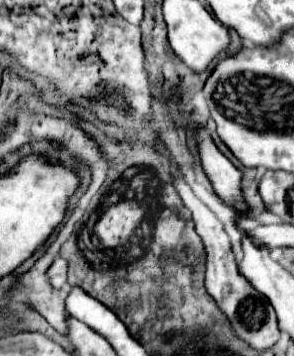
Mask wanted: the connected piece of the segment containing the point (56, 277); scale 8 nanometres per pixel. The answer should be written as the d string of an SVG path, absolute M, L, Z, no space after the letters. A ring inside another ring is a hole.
M56 257L50 269L46 271L46 277L54 289L62 289L66 285L66 261L62 257Z

